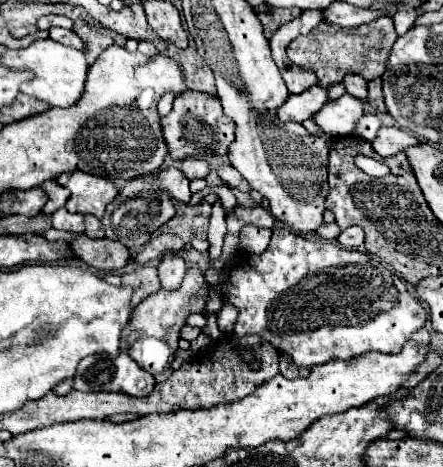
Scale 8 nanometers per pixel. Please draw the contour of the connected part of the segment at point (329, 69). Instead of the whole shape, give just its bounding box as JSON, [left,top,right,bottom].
[288,16,398,88]

